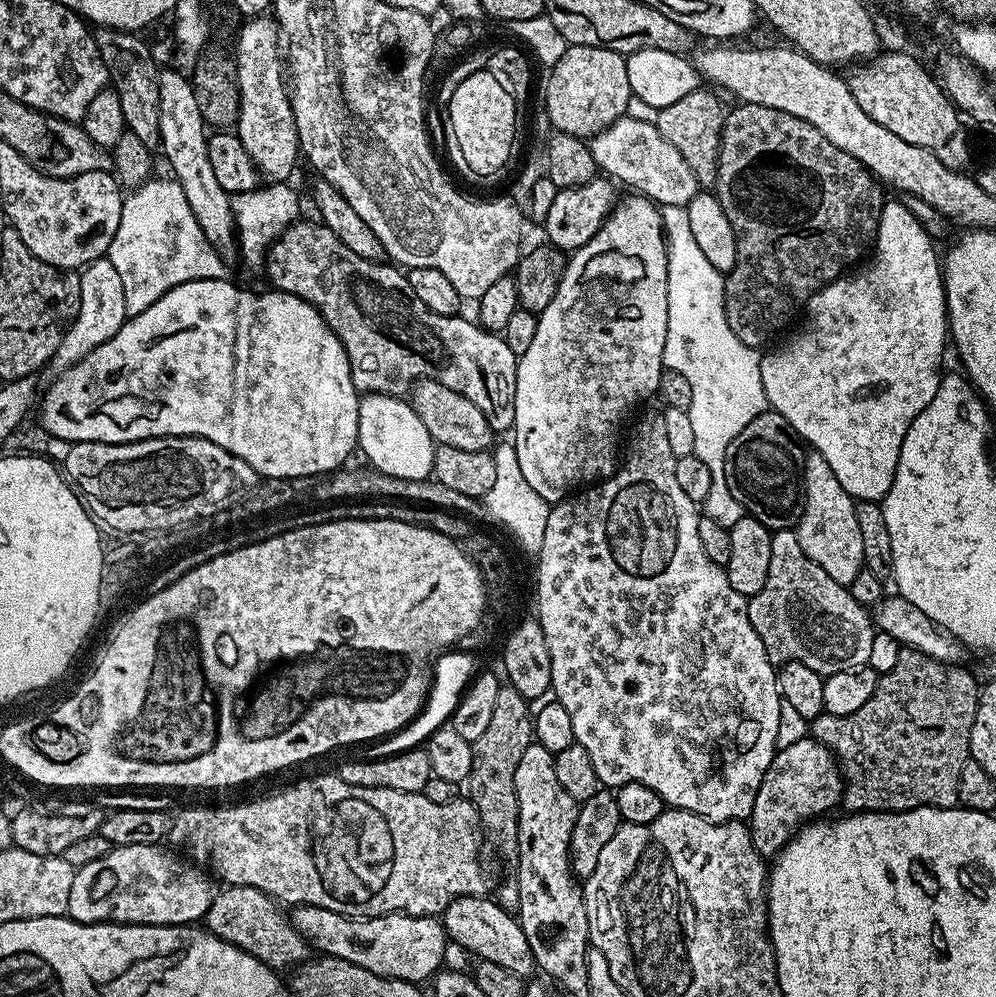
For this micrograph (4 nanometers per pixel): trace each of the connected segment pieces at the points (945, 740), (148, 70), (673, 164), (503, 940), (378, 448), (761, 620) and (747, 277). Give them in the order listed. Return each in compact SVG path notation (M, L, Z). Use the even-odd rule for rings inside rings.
M901 647L898 662L889 672L883 673L877 679L874 694L862 705L862 710L854 710L854 714L845 716L820 716L811 721L810 732L815 739L827 748L832 749L837 761L846 773L846 791L842 797L842 804L849 813L853 812L883 812L885 810L903 810L906 808L955 808L960 795L958 794L958 778L962 774L962 766L970 762L970 730L974 726L976 701L978 699L978 684L970 673L960 664L943 664L940 660L922 654L916 648Z
M97 27L94 35L111 87L116 89L118 102L122 102L127 131L142 138L148 149L155 149L160 143L160 86L156 60L147 42L139 40L141 37L135 32L122 32L117 28Z
M624 115L621 120L611 124L605 132L599 132L598 135L591 137L590 147L594 162L601 173L607 174L613 181L621 180L622 183L629 184L632 187L629 189L635 190L639 195L647 196L657 205L682 208L701 191L702 180L697 176L696 169L690 166L690 162L686 162L686 158L682 158L682 154L678 154L678 150L674 150L674 146L670 146L670 142L666 142L666 138L662 138L655 124L650 122L636 121Z
M459 896L457 900L451 900L442 913L445 937L468 952L477 952L476 956L481 960L497 963L514 975L530 977L536 968L536 960L532 957L530 942L519 919L509 909L501 908L495 899L484 899L480 896Z
M365 393L359 402L357 447L368 458L367 463L378 472L391 477L406 478L410 481L427 479L432 473L435 441L430 438L429 430L422 423L422 418L413 410L411 403L403 397L388 393Z
M776 530L772 532L772 541L770 542L770 570L766 582L762 586L762 590L758 590L758 594L748 600L748 621L754 626L754 630L758 634L758 638L762 638L762 646L766 650L768 659L773 665L783 666L786 664L801 664L802 666L810 666L810 670L814 670L819 676L825 678L838 674L839 672L855 672L856 669L865 667L870 658L870 642L874 635L874 624L863 607L857 604L851 591L845 585L834 582L834 578L830 578L830 574L826 574L826 570L822 570L822 566L818 566L816 562L805 554L802 546L798 546L798 538L795 531L792 530Z
M741 103L736 107L740 108L734 109L733 112L731 109L731 111L727 113L726 119L724 121L724 135L720 137L720 159L718 161L718 171L714 176L714 179L716 179L716 188L714 187L714 194L720 200L720 205L726 214L726 218L730 218L730 226L734 226L734 238L736 239L736 245L738 246L738 258L734 262L734 270L727 273L724 282L724 309L726 310L726 318L730 322L730 330L734 330L734 334L738 334L738 338L746 346L760 350L763 349L762 346L767 342L767 340L774 339L775 336L778 335L779 332L782 331L783 328L786 327L787 324L790 323L791 320L799 314L799 312L801 315L802 309L805 307L805 305L807 305L808 300L811 299L811 297L817 291L819 291L820 288L825 288L825 286L834 282L835 280L841 279L841 277L843 277L845 273L847 273L849 269L853 267L851 264L854 263L855 260L858 259L864 251L866 251L865 253L869 251L870 245L876 239L876 228L878 225L880 225L880 211L884 209L886 203L886 195L884 196L883 190L885 191L885 189L881 187L876 177L873 176L872 173L869 172L868 169L860 163L858 158L854 158L848 154L846 150L842 150L838 146L834 146L834 142L830 142L830 138L826 138L822 135L821 132L814 130L814 126L810 126L810 122L802 122L802 118L794 118L794 114L786 114L782 110L774 110L770 106L762 106L761 104Z

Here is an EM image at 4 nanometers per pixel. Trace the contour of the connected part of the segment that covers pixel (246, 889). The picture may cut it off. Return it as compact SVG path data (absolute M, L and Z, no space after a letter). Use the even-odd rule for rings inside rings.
M228 886L217 891L210 910L204 916L203 927L219 940L241 948L273 970L291 969L309 959L310 945L296 933L289 917L280 913L281 905L268 893L254 886Z

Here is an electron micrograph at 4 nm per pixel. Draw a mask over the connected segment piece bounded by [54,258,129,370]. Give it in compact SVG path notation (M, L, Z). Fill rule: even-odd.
M106 258L91 260L80 272L80 305L74 322L64 333L54 357L57 369L72 367L86 354L90 354L102 342L114 338L118 330L129 319L126 314L126 294L122 290L122 277L114 270L112 263Z

